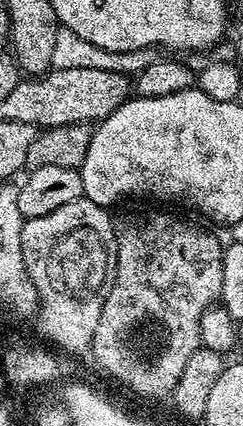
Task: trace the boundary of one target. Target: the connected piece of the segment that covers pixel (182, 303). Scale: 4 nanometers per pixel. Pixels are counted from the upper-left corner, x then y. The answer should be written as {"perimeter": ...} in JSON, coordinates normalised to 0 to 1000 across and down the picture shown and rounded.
{"perimeter":[[[547,493],[465,512],[481,566],[481,629],[461,636],[407,761],[374,815],[383,859],[432,887],[486,897],[580,934],[691,937],[737,901],[770,845],[831,819],[819,761],[835,732],[909,697],[918,667],[918,568],[860,540],[790,531],[663,493]]]}

